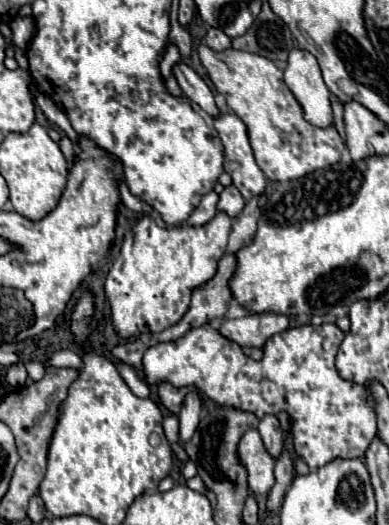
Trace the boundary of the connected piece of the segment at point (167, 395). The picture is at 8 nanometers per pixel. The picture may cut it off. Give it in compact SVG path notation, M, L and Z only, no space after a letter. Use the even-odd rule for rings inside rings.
M161 383L157 395L159 395L161 405L163 405L169 413L179 413L181 403L183 403L183 397L187 395L187 391L191 391L191 389L189 389L189 387L177 389L177 387L173 387L171 383Z

